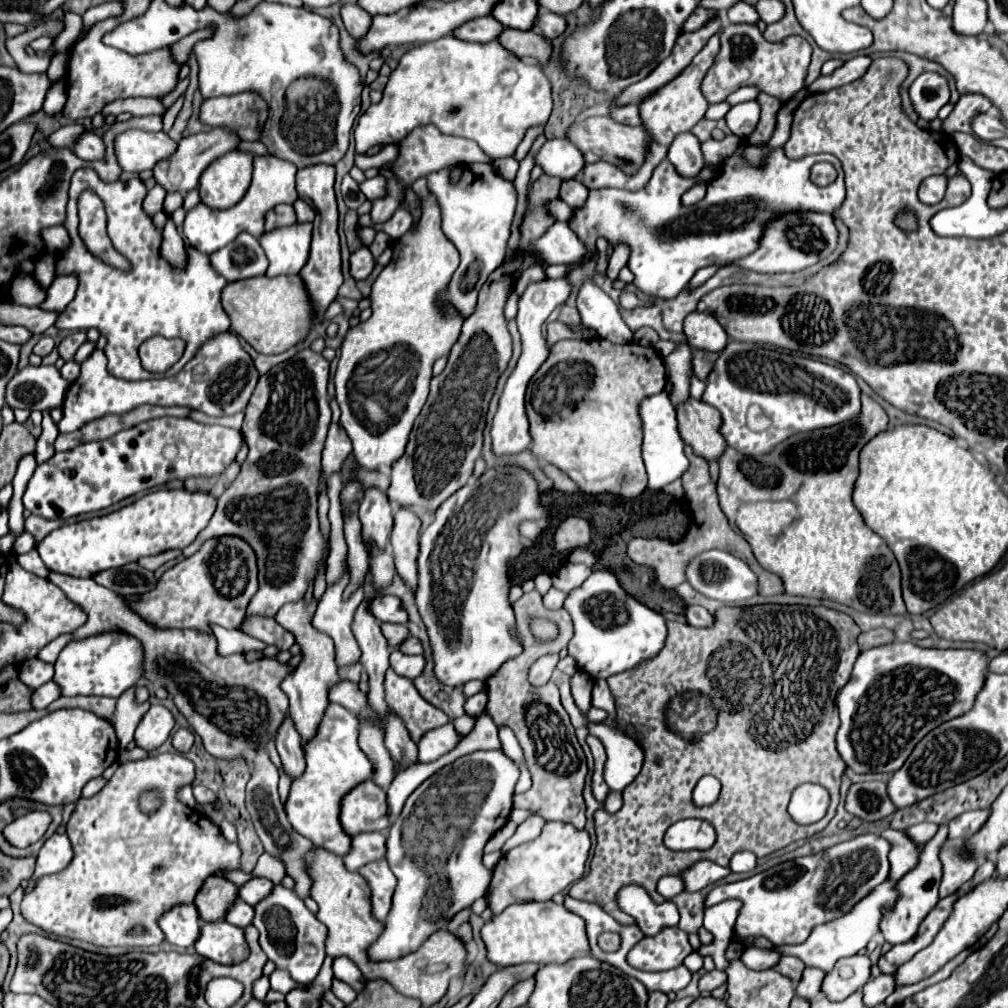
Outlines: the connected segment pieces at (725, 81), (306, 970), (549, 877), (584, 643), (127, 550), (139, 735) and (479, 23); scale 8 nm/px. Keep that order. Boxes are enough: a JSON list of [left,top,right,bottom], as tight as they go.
[[703,24,811,104],[253,886,327,986],[487,822,591,914],[565,570,667,680],[37,490,215,578],[135,704,175,752],[453,16,505,42]]

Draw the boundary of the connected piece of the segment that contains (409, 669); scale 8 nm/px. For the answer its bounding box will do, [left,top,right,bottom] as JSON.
[391,650,425,680]

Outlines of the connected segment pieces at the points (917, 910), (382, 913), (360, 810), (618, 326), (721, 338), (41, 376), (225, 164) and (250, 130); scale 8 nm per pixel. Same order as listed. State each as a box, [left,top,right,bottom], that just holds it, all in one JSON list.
[[881,824,947,946],[359,860,397,920],[343,780,389,836],[577,282,634,344],[683,312,729,352],[7,366,71,410],[199,150,253,210],[199,94,267,140]]

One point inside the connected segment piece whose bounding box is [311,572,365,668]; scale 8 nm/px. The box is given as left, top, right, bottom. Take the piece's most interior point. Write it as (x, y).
(333, 617)

